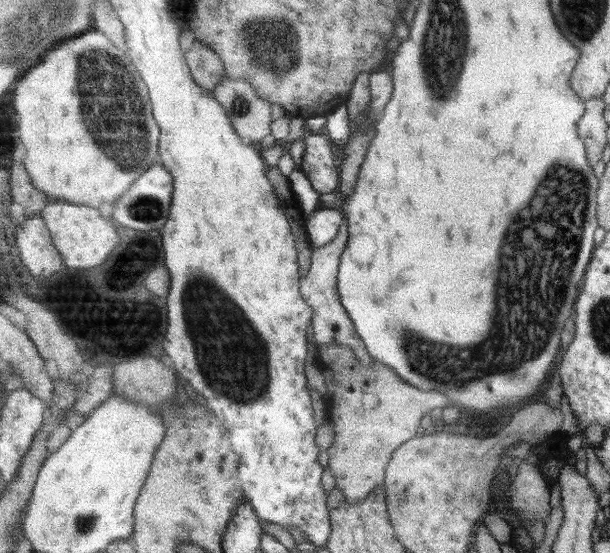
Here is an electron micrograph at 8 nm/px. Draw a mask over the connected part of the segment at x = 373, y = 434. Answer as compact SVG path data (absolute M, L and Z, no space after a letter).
M317 344L319 368L325 375L330 390L328 408L333 414L332 421L336 435L330 452L330 466L336 485L343 489L350 503L357 504L367 498L370 492L386 482L387 467L394 452L403 444L417 436L417 428L427 424L431 410L447 408L452 405L448 394L435 389L424 391L403 380L392 368L382 362L373 361L371 366L365 366L348 346L342 344Z

